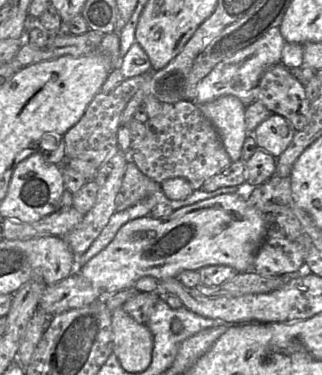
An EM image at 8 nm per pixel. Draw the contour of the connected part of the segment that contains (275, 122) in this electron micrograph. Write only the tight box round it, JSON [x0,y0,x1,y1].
[252,114,296,159]

